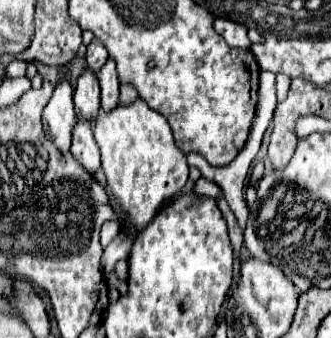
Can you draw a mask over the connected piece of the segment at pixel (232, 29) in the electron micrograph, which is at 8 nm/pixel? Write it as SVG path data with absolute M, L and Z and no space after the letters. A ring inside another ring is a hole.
M218 17L214 19L214 31L218 35L224 37L224 41L230 45L230 47L240 47L240 49L248 49L250 45L250 39L246 35L246 27L244 25L238 25L230 19L224 19L224 17Z

